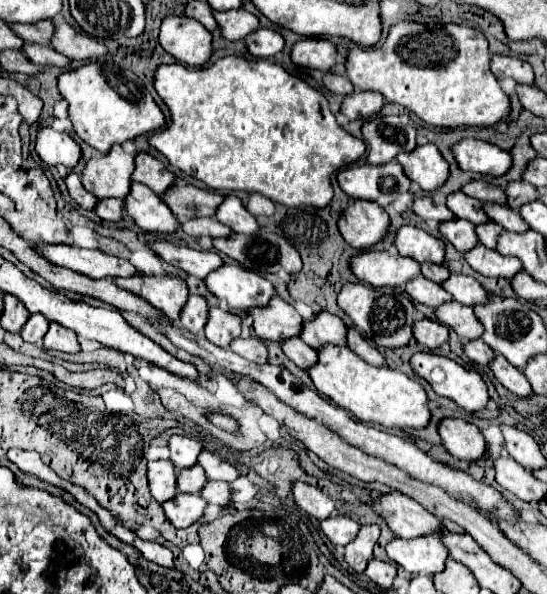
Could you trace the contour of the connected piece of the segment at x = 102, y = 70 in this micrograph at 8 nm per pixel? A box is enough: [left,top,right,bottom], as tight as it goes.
[58,60,166,154]

